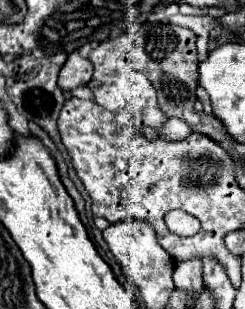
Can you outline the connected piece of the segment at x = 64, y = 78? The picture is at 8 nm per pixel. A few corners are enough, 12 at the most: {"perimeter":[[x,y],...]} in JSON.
{"perimeter":[[72,52],[60,70],[58,86],[70,92],[92,78],[90,60]]}

